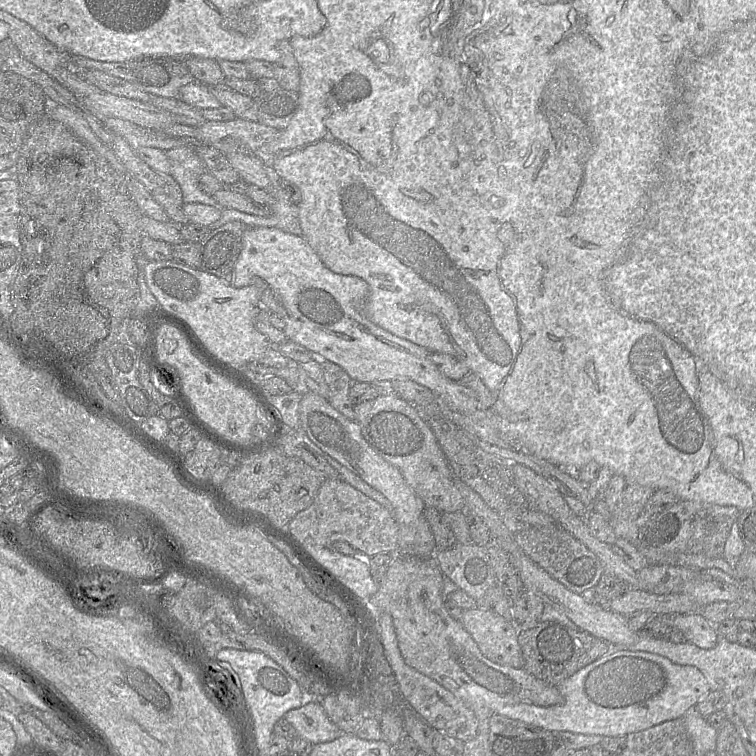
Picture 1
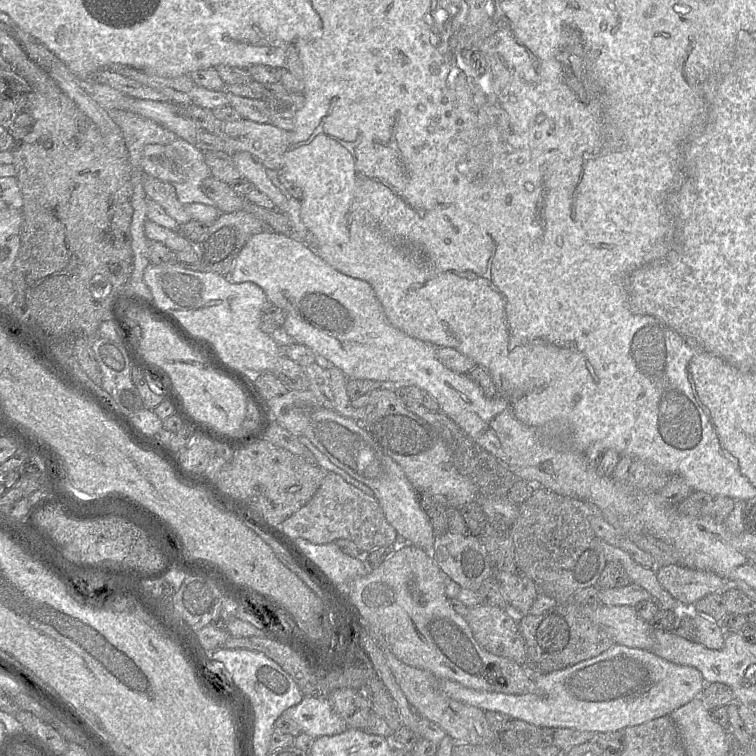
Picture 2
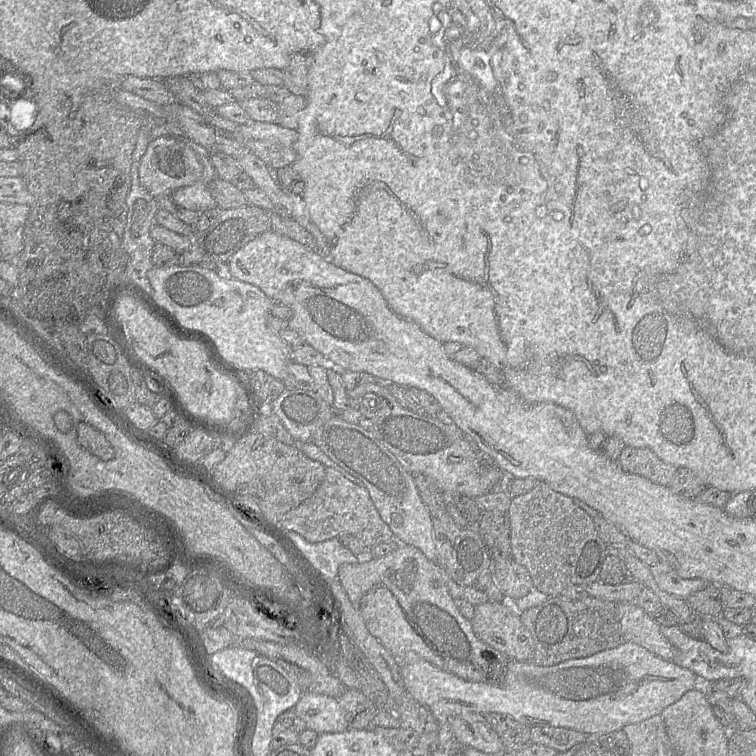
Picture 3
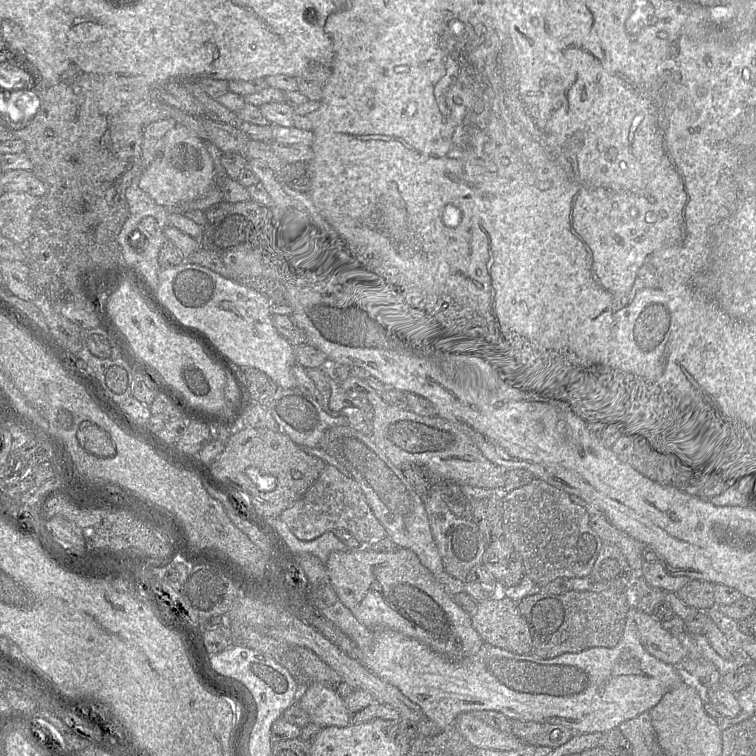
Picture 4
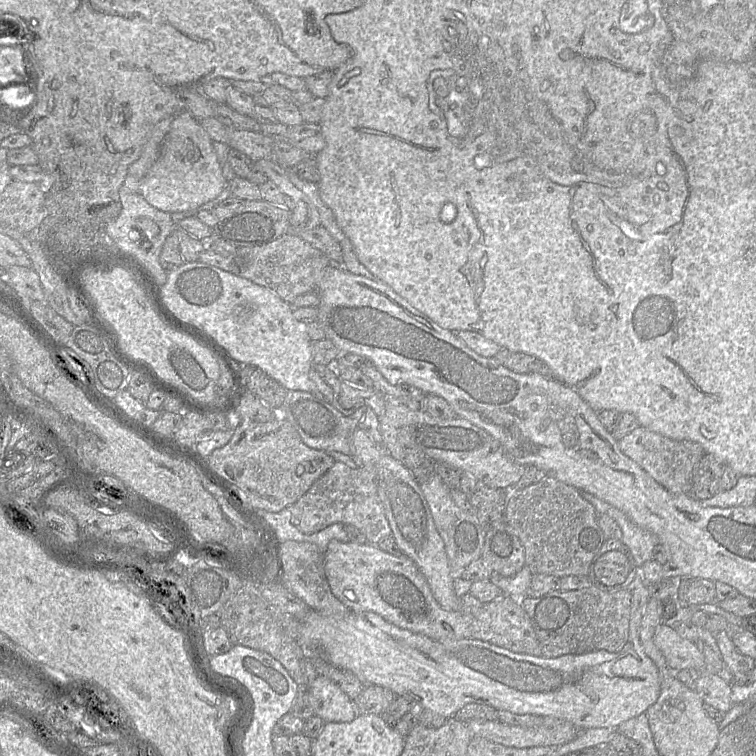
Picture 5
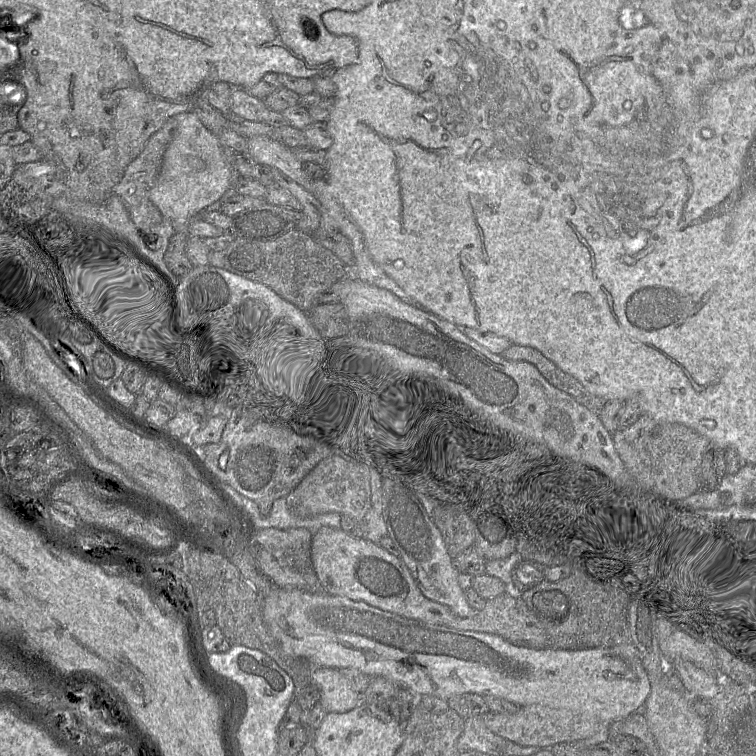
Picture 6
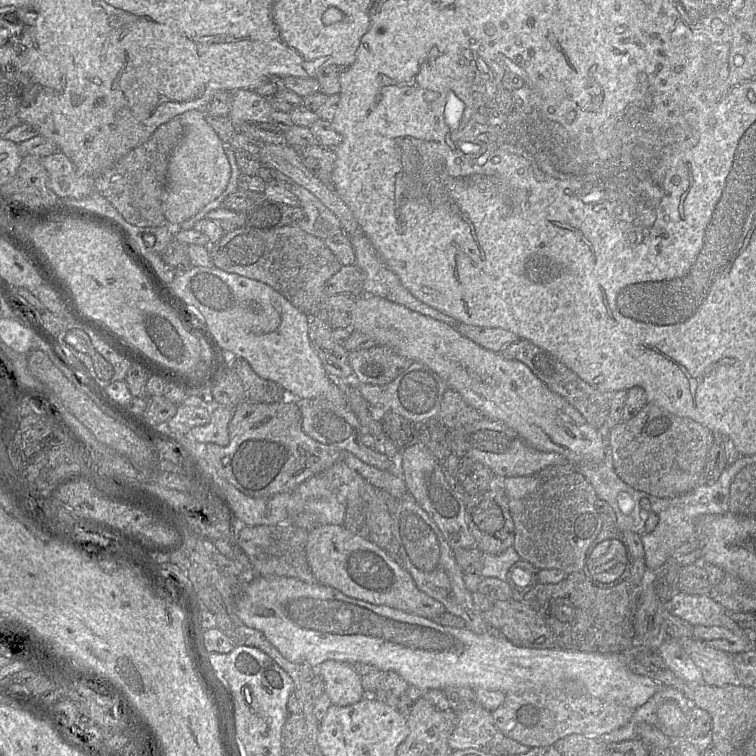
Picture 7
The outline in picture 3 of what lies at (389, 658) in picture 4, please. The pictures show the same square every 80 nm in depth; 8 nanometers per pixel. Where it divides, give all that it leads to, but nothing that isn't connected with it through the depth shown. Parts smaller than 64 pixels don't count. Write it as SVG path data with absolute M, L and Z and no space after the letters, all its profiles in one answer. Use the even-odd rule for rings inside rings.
M624 641L616 648L606 649L584 658L569 659L553 666L538 666L532 661L521 662L510 659L505 678L498 684L464 680L426 660L402 662L400 674L402 684L409 695L427 707L438 721L438 747L443 747L454 740L448 719L461 713L500 713L529 727L536 725L564 727L585 733L591 739L660 715L666 707L677 702L684 693L696 686L696 674L693 671L672 661L663 660L630 641Z

